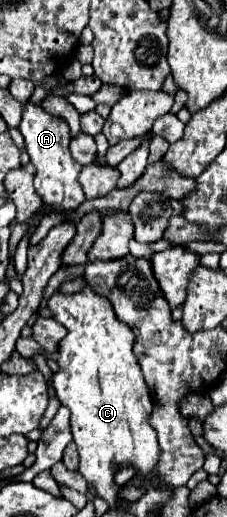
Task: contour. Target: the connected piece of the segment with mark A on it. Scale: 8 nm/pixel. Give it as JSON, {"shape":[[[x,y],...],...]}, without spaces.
{"shape":[[[24,103],[24,113],[20,121],[20,133],[26,141],[26,153],[30,155],[30,161],[36,165],[36,177],[34,177],[34,187],[36,193],[42,195],[46,207],[52,207],[56,211],[64,209],[76,209],[86,197],[82,191],[82,185],[78,183],[78,175],[82,171],[82,165],[76,163],[76,159],[70,155],[70,127],[68,123],[58,117],[48,113],[42,103]]]}

